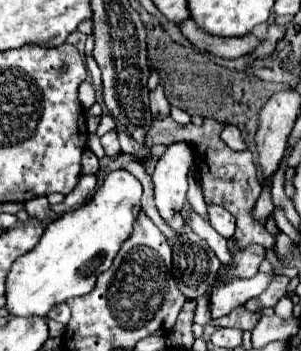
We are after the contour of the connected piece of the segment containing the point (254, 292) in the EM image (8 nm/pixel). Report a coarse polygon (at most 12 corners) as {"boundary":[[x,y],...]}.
{"boundary":[[273,273],[219,279],[211,287],[213,319],[259,297]]}

